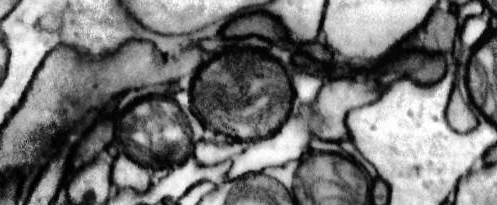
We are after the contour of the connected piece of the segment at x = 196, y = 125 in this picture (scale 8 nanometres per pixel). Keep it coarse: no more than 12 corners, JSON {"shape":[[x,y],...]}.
{"shape":[[190,111],[185,115],[196,143],[204,136],[204,124]]}

